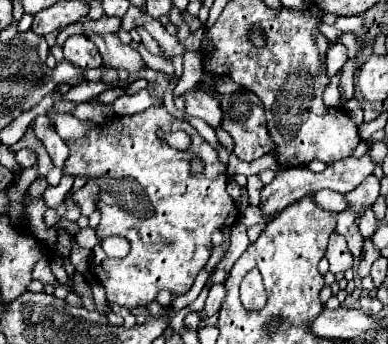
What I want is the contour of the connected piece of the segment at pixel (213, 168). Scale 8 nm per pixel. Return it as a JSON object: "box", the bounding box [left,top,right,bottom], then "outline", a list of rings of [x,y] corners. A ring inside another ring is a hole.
{"box":[65,106,239,310],"outline":[[[151,106],[145,112],[133,114],[133,116],[115,116],[103,126],[93,128],[85,138],[81,140],[69,140],[69,158],[65,162],[65,172],[71,176],[85,174],[87,178],[103,176],[99,180],[101,192],[99,192],[99,210],[101,210],[101,224],[97,226],[97,238],[105,236],[123,236],[131,242],[131,252],[121,258],[113,260],[109,258],[101,244],[93,248],[93,274],[101,280],[101,284],[107,290],[107,298],[119,306],[125,306],[127,310],[145,308],[149,302],[157,298],[161,290],[169,290],[175,296],[187,294],[197,278],[197,274],[205,268],[205,264],[211,258],[211,236],[215,230],[223,230],[233,226],[239,220],[239,208],[235,200],[225,192],[227,186],[226,167],[217,156],[217,150],[209,146],[201,134],[183,120],[173,118],[165,106]],[[163,128],[165,132],[185,130],[193,144],[189,150],[181,152],[177,148],[171,148],[165,140],[157,136],[157,130]],[[193,156],[199,156],[205,162],[205,172],[199,176],[193,176],[189,172],[189,160]]]}

